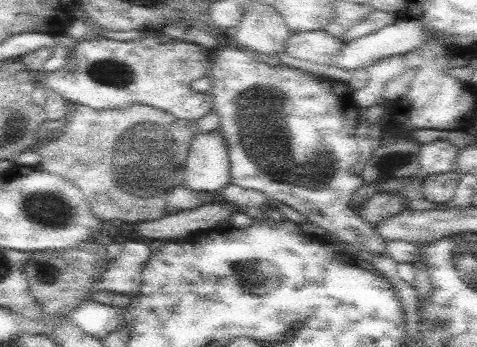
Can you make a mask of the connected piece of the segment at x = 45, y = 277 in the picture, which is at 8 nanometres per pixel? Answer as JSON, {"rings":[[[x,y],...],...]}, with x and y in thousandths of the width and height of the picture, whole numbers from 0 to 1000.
{"rings":[[[182,695],[170,712],[124,726],[128,738],[103,738],[90,726],[69,732],[69,744],[52,758],[50,781],[65,847],[90,899],[117,911],[143,888],[157,888],[168,870],[191,856],[195,821],[216,801],[233,749],[222,726],[222,706]]]}

